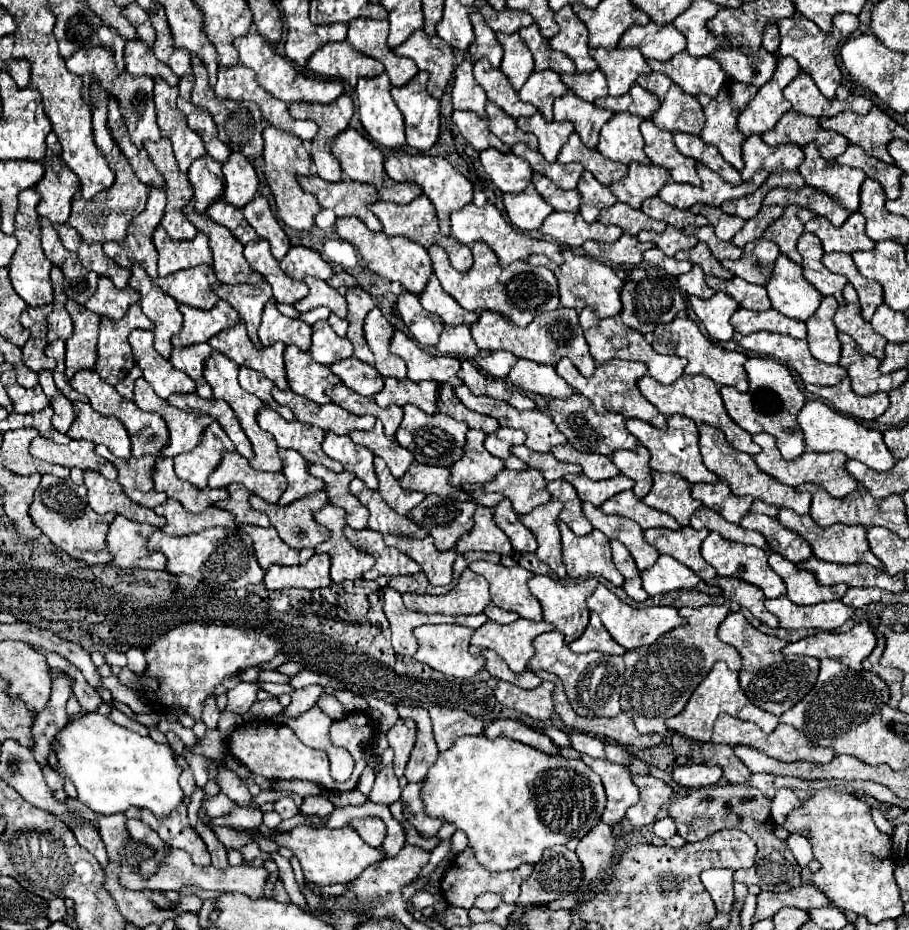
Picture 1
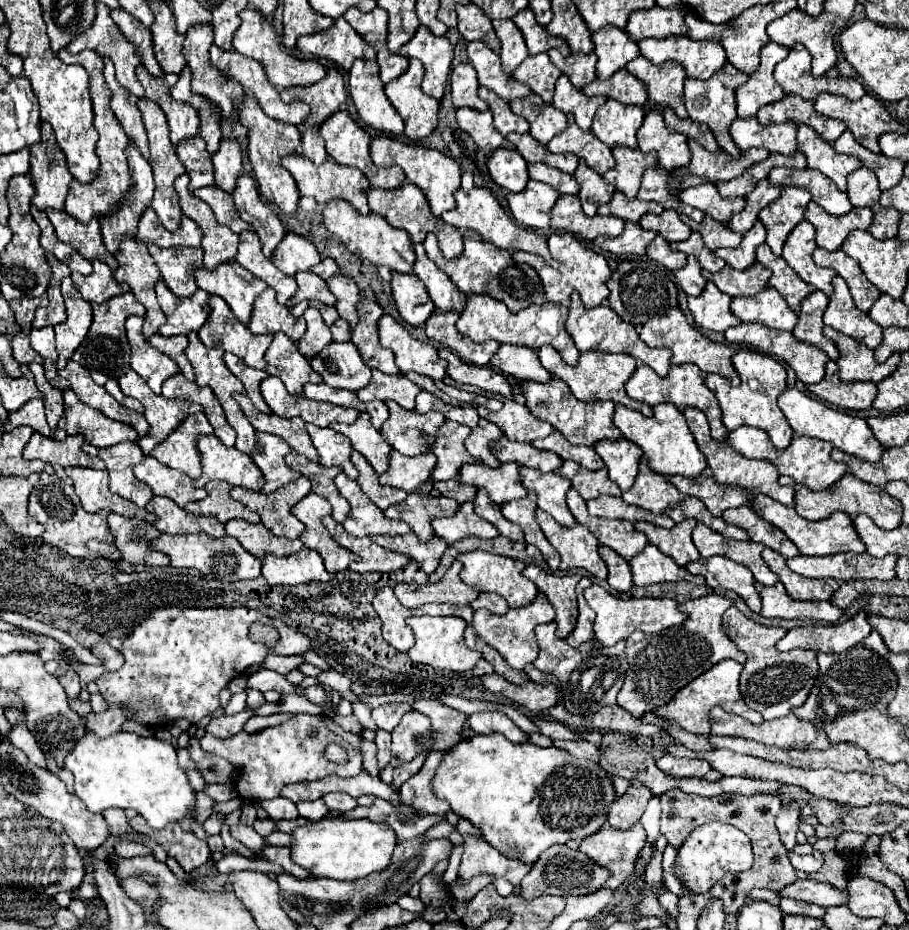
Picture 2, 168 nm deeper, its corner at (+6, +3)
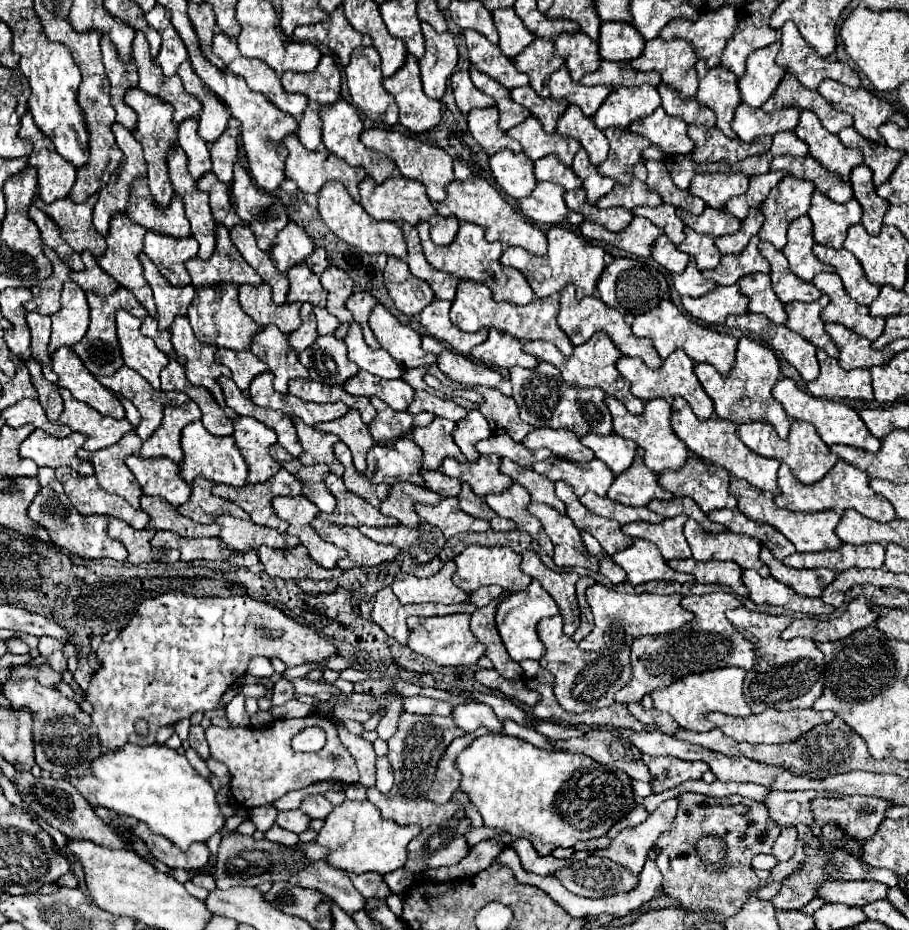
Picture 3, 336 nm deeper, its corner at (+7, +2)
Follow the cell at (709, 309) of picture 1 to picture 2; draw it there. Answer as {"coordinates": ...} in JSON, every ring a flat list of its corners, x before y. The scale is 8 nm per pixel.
{"coordinates":[[707,283,703,293,699,297,689,297,689,311,693,313,693,319,697,327,715,331,715,333,725,333,729,327,737,327,739,321,735,315,731,315,729,303,731,297,715,287,715,283]]}

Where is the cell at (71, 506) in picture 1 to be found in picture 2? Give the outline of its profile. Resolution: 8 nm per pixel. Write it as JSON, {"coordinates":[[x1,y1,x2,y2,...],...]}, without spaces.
{"coordinates":[[41,475,41,479,35,483,29,495,29,515,45,527,43,539,45,543,51,543,59,547,61,551,69,553,71,557,79,559,97,559,105,557,111,561,119,561,119,549,113,543,113,537,107,527,107,511,99,513,87,513,81,507,79,497,73,491,73,485,67,485,57,475]]}

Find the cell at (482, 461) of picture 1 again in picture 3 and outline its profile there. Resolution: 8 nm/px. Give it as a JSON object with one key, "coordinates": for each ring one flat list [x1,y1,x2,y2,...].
{"coordinates":[[434,418,428,426,418,426,410,432,410,438,424,452,424,468,438,470,444,458,456,458,458,462,466,462,460,448,454,444,450,432,454,430,454,422,446,418]]}

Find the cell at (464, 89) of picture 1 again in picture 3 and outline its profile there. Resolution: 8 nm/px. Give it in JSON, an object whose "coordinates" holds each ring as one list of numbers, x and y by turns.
{"coordinates":[[454,72,452,74,452,90,454,90,454,98,458,108,468,114,472,108,488,108,494,106,494,98,490,98,488,94,480,92,472,80,470,80,470,72]]}

